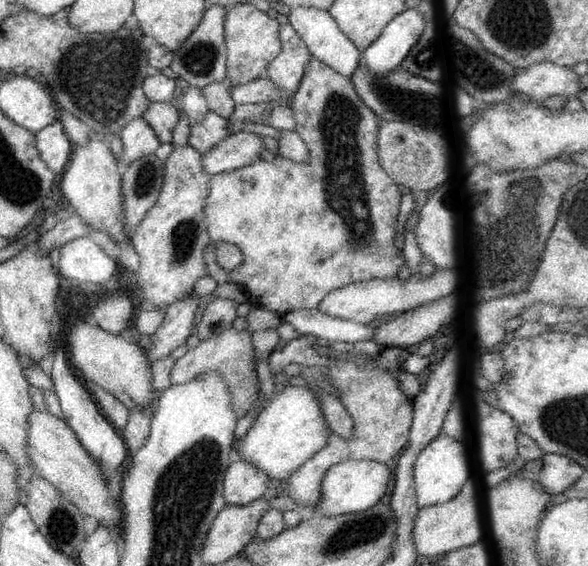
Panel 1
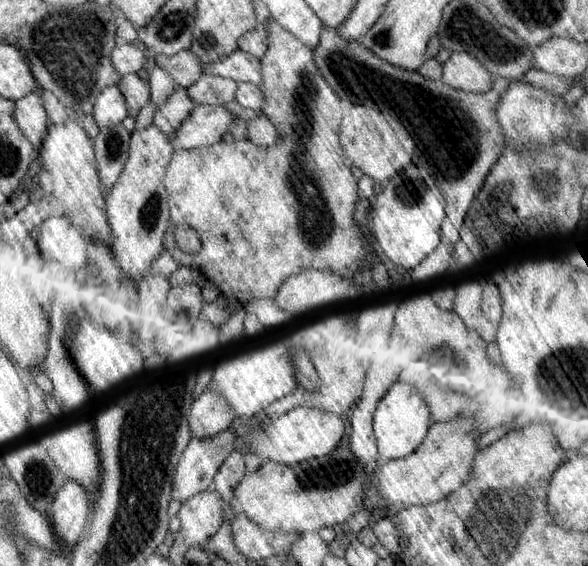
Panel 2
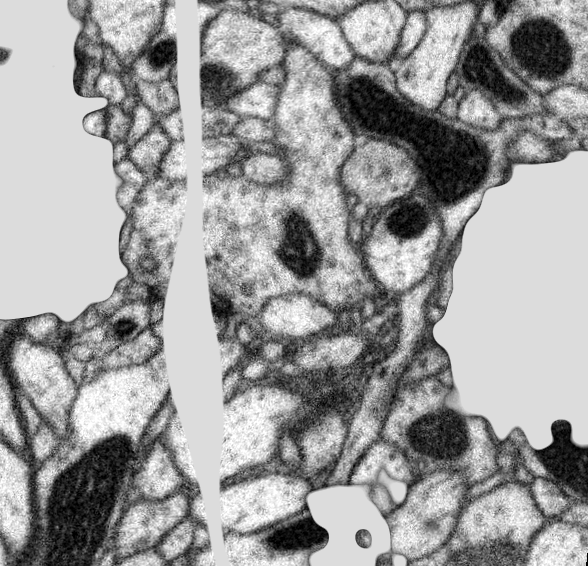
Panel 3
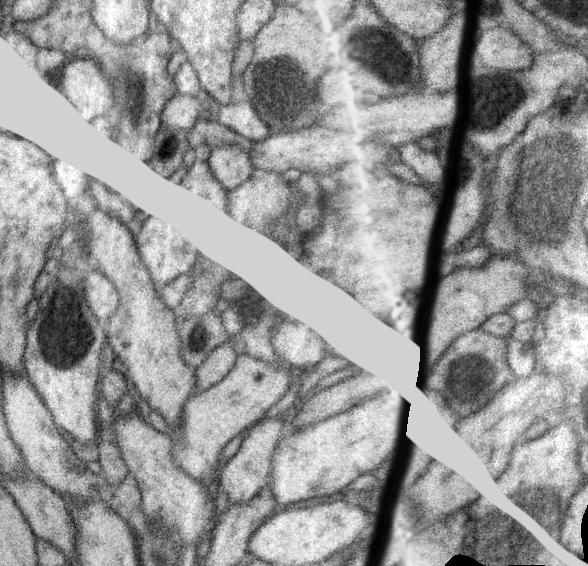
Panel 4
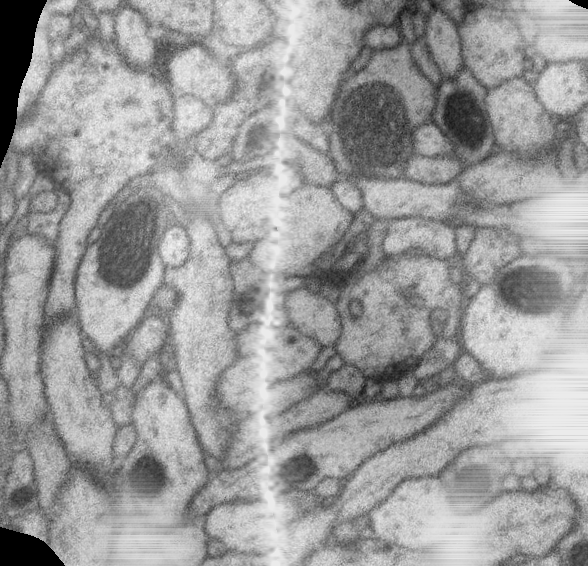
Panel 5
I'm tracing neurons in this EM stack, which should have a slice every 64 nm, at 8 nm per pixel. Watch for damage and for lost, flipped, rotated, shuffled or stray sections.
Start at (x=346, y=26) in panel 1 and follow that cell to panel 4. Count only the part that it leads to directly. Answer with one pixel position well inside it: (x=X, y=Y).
(x=411, y=6)

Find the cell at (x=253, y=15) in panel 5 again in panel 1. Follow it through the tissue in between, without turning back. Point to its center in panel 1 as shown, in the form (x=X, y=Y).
(x=105, y=4)

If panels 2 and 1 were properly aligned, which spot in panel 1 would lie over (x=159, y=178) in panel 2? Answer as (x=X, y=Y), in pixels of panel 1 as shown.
(x=201, y=201)

